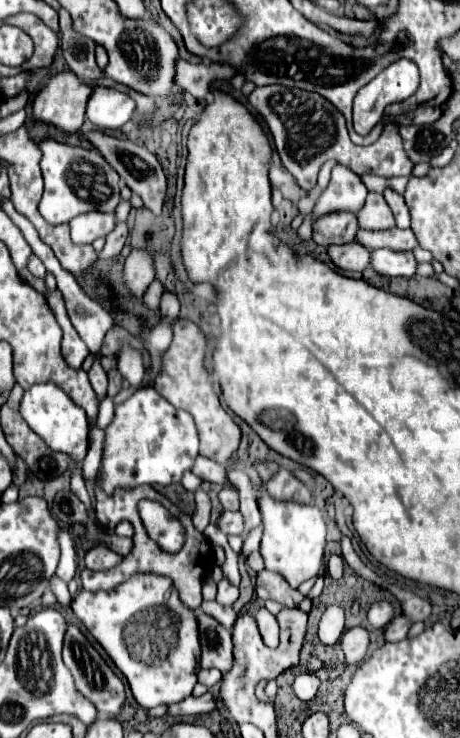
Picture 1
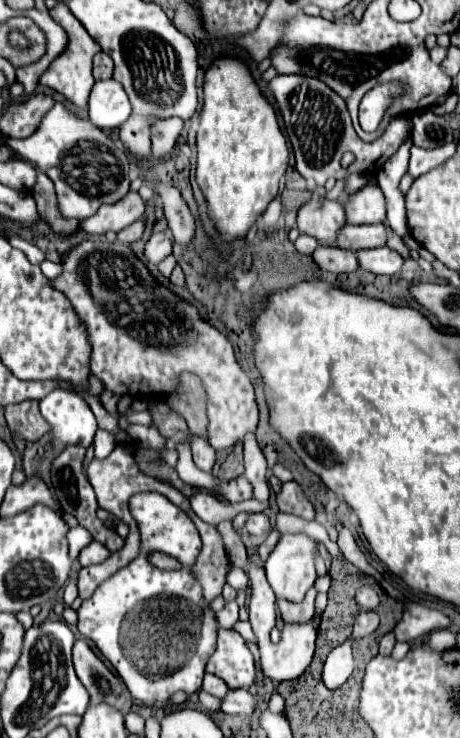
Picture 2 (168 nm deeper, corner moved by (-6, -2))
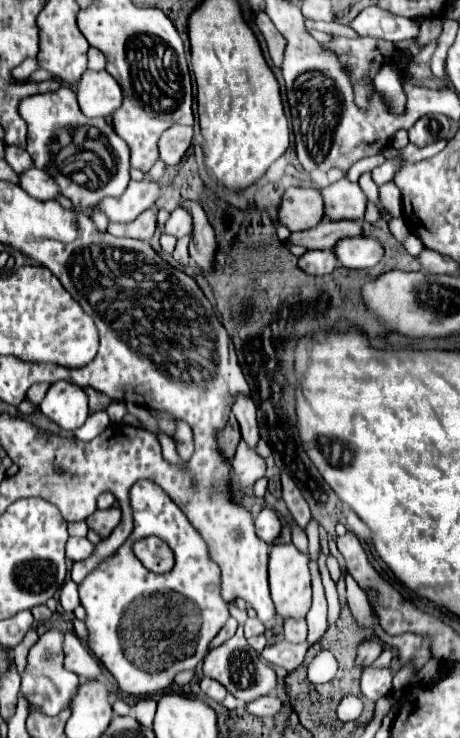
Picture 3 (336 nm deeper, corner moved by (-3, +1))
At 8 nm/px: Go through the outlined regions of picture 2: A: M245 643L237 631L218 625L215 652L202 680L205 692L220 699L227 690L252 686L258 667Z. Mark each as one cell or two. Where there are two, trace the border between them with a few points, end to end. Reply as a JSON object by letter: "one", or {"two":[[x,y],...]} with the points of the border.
{"A":{"two":[[206,673],[210,672],[218,675],[230,688]]}}

